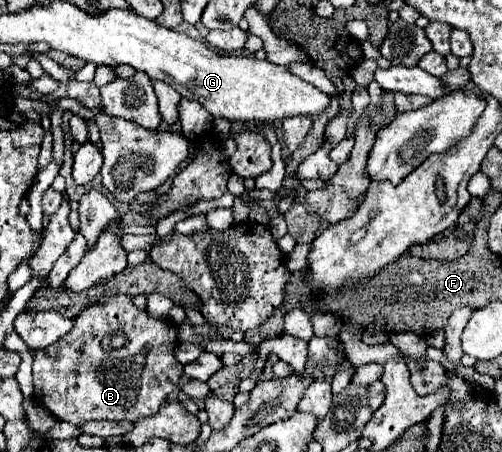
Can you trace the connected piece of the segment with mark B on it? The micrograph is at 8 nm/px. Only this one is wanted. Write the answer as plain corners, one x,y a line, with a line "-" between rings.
111,295
111,297
101,297
99,303
95,303
93,307
85,307
85,311
81,311
77,317
75,317
75,327
65,335
61,337
59,341
55,341
53,345
45,347
45,349
39,349
35,351
33,355
33,397
43,405
47,407
59,421
67,421
71,425
81,425
83,421
89,421
89,419
115,419
115,421
135,421
137,417
147,417
147,415
155,415
161,407
161,403
167,399
167,395
179,385
179,379
181,379
181,371
183,371
183,365
175,359
175,347
179,345
179,333
177,333
177,325
169,319
155,319
151,317
145,309
139,309
133,305
133,299
129,295

